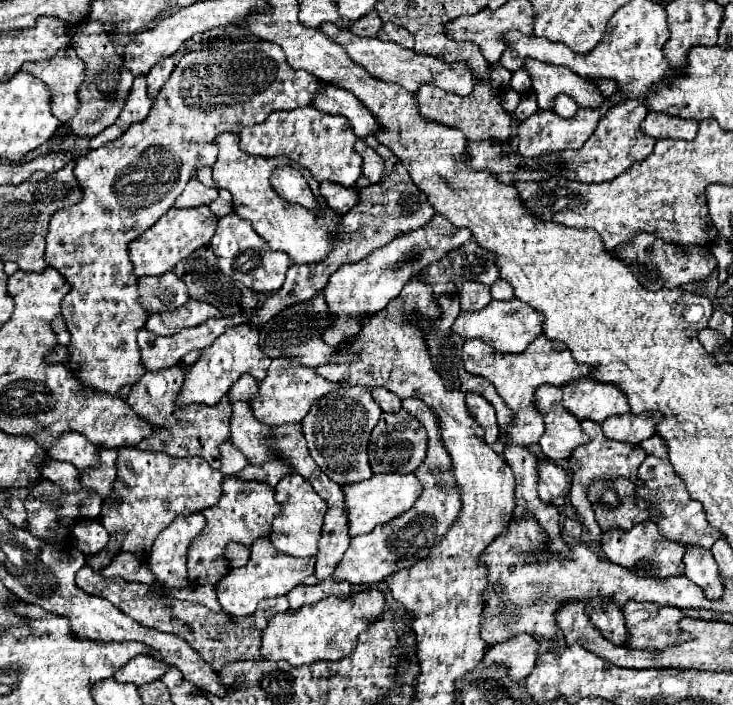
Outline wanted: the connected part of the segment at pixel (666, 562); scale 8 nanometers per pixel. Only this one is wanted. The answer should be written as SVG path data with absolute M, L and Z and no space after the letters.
M653 521L647 523L639 523L635 525L631 531L607 531L603 533L603 541L601 541L601 549L607 555L607 559L611 563L617 563L641 577L653 577L653 579L667 579L667 577L679 577L685 573L683 567L683 555L685 555L685 545L677 543L677 541L669 541L659 537L659 531L655 527Z

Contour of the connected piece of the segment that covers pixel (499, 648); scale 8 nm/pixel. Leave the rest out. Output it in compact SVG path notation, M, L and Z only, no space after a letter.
M523 633L509 641L489 647L489 651L485 653L485 661L487 663L503 661L511 669L509 675L515 681L521 681L523 677L527 677L533 671L535 661L539 657L539 649L541 649L541 643L537 639L533 639L531 635Z

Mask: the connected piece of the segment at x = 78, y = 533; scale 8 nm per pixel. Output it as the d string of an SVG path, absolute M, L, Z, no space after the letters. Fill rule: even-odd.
M81 521L73 527L73 545L83 551L87 557L93 557L97 551L101 553L109 543L109 533L97 521Z

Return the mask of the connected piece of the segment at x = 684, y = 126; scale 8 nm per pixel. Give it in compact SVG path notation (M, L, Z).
M649 111L645 121L641 123L641 131L655 139L693 139L697 135L699 121L697 119L681 119L677 115Z

